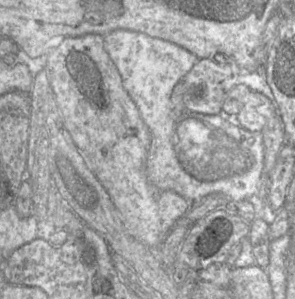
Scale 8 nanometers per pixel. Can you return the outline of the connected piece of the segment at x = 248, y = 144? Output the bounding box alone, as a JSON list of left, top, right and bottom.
[103,29,264,202]

